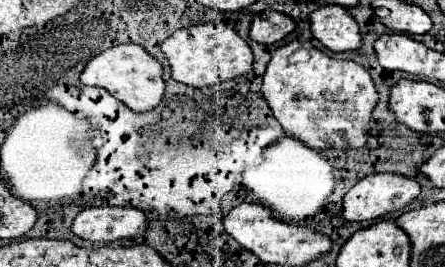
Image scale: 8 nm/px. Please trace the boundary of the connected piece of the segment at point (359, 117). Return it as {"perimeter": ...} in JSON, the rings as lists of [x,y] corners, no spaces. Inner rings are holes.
{"perimeter":[[[290,42],[274,50],[266,74],[262,78],[262,94],[272,108],[276,120],[284,132],[310,148],[360,148],[366,144],[366,132],[370,130],[370,112],[378,102],[378,92],[370,74],[352,60],[336,60],[314,48],[312,42]]]}

